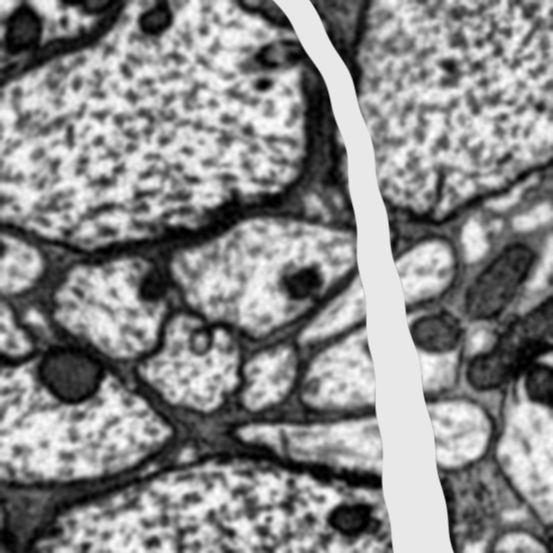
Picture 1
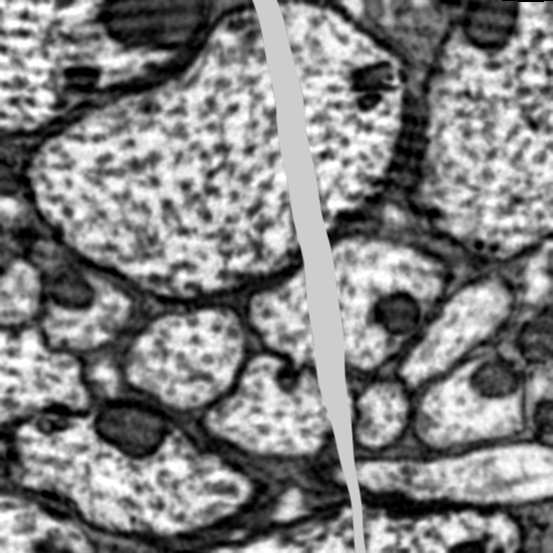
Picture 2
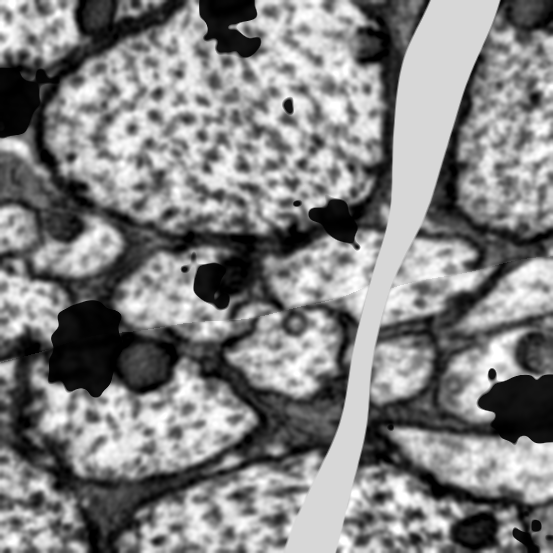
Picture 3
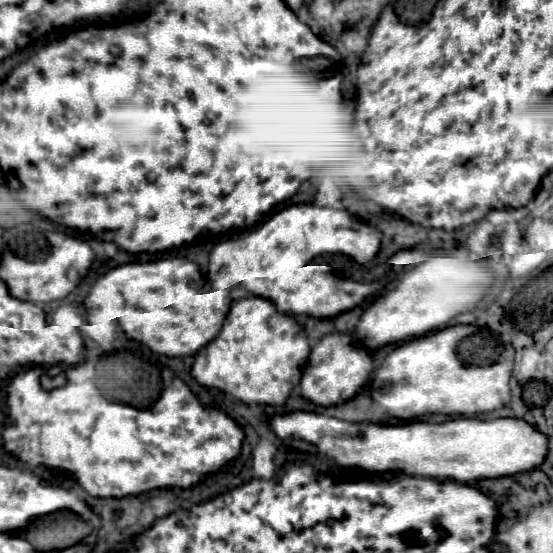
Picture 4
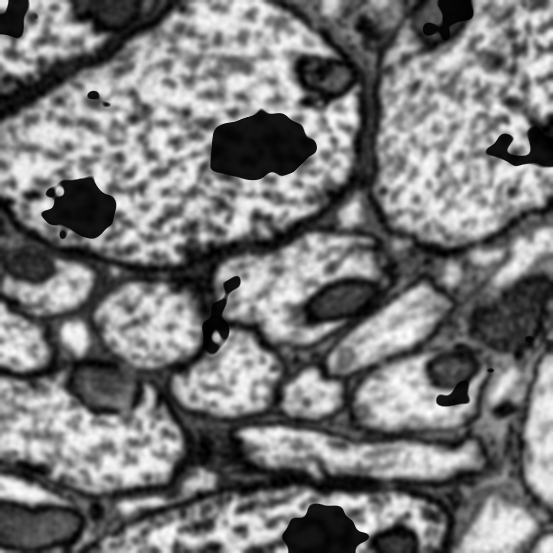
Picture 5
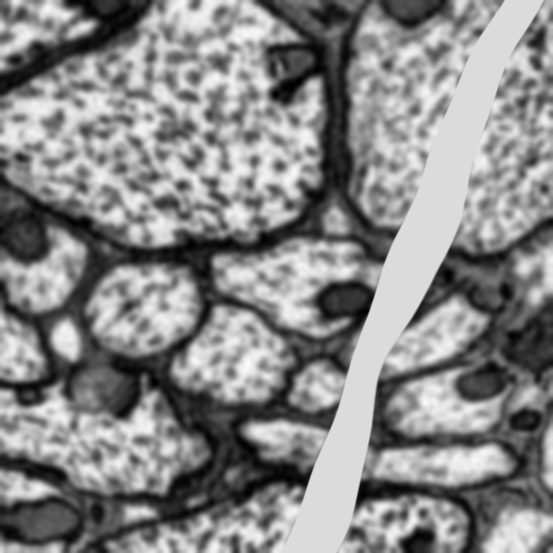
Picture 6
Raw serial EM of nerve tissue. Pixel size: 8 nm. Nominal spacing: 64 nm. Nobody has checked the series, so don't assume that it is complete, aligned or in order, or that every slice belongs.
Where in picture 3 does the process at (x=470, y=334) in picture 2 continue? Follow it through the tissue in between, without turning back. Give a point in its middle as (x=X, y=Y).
(x=536, y=288)

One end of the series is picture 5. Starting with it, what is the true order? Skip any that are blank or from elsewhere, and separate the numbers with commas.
5, 6, 4, 2, 1, 3

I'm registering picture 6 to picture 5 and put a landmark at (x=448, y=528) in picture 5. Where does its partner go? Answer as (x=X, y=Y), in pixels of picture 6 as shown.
(x=465, y=529)

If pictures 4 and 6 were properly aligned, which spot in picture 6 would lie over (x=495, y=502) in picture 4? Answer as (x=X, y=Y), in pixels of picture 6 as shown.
(x=475, y=511)

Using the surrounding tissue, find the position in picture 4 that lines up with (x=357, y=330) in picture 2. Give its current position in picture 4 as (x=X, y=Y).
(x=322, y=277)

